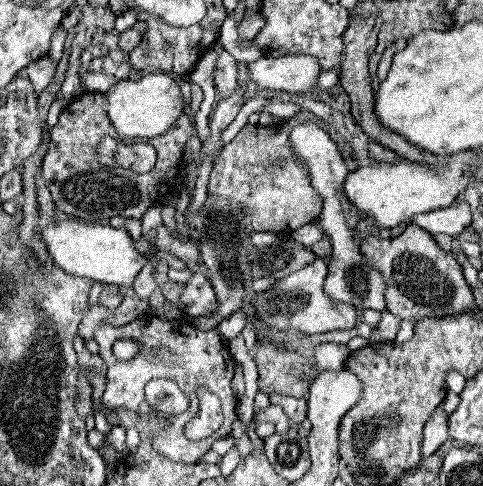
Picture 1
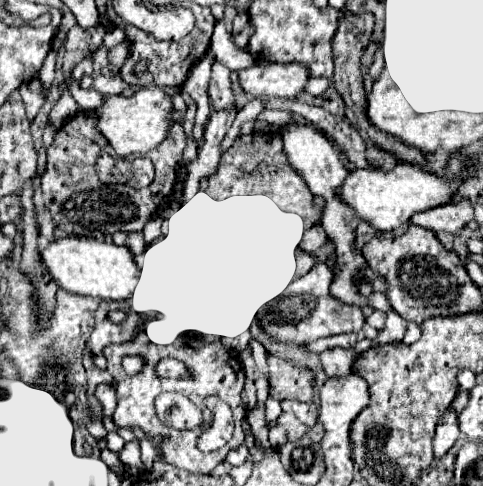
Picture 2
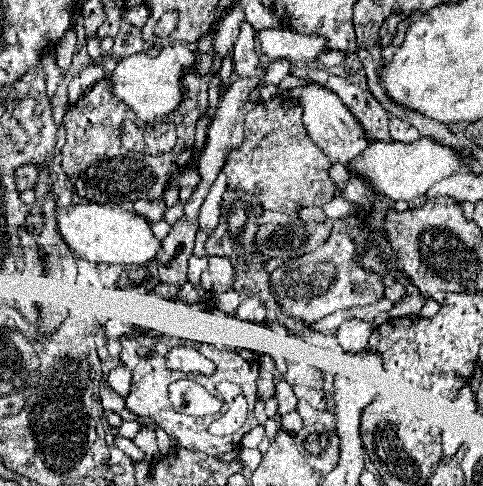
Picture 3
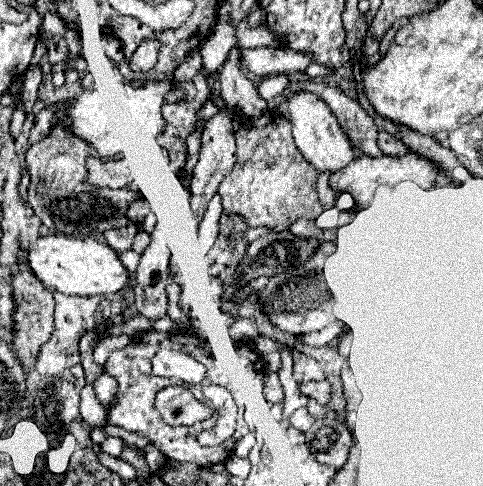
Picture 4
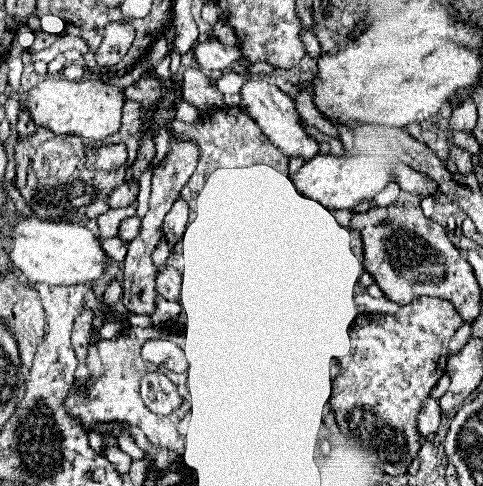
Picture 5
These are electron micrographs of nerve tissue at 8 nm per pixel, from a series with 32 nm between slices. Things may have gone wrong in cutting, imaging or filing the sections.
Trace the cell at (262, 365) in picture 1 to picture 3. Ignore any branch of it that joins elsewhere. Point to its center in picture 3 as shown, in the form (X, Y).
(301, 373)

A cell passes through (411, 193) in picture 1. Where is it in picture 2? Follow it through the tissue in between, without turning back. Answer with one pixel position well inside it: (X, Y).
(386, 200)

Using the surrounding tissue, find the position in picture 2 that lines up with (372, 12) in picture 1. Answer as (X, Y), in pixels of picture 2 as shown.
(361, 14)

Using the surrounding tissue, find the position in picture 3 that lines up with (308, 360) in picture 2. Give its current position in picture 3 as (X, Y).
(326, 333)

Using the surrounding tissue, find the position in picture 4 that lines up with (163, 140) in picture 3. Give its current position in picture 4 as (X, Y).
(125, 174)

